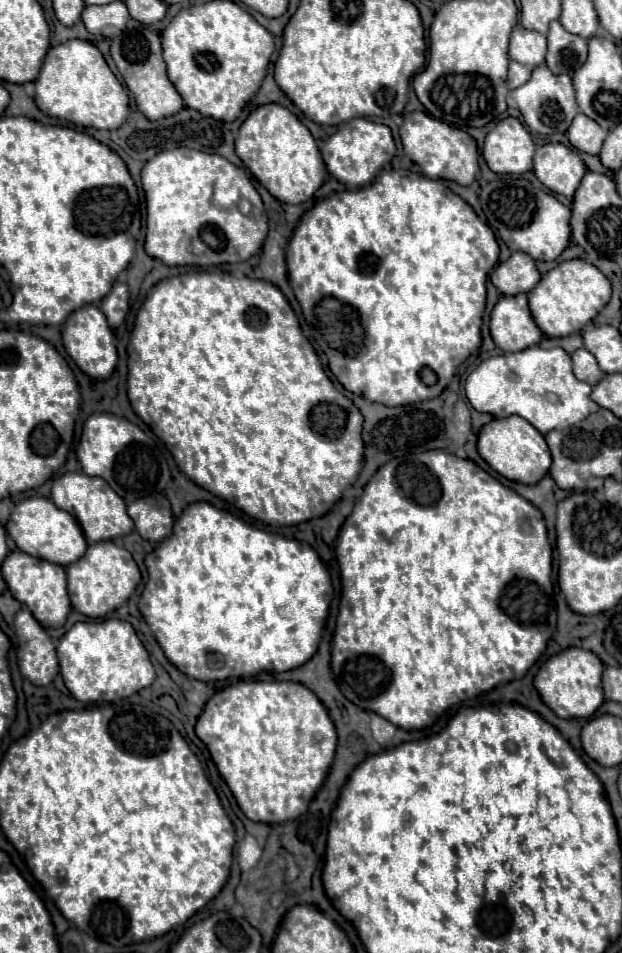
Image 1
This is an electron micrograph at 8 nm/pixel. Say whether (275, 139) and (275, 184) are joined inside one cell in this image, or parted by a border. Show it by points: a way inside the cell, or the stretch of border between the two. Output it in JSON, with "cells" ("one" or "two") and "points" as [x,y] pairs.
{"cells":"one","points":[[283,156],[274,180]]}

